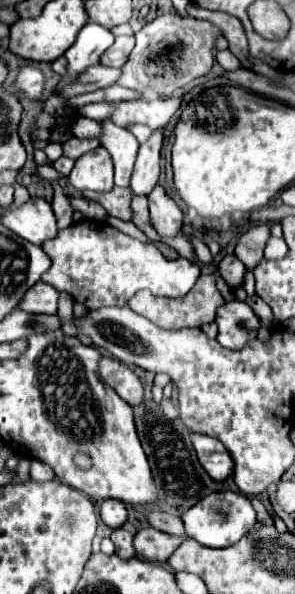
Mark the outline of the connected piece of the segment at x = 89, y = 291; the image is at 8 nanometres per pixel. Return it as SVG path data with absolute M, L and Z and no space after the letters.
M79 221L61 229L53 241L43 245L51 257L51 267L43 273L43 281L57 291L65 291L87 309L107 305L127 305L141 289L149 289L159 297L183 297L199 277L199 265L189 259L165 259L153 243L141 243L119 229L99 221Z

